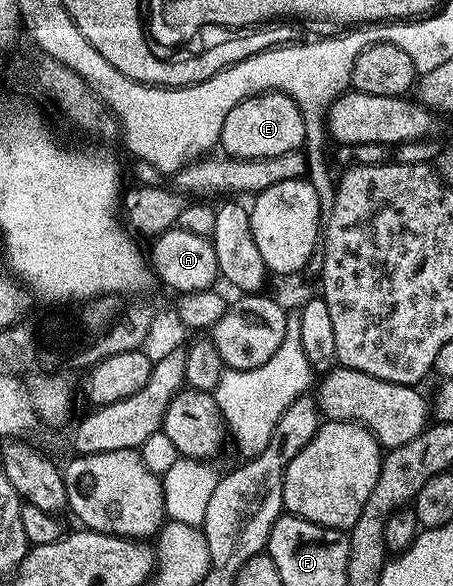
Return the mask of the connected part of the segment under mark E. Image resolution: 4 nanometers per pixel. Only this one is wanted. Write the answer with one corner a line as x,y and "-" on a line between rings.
264,91
262,95
252,95
223,121
219,147
226,156
235,159
265,159
296,152
305,143
305,122
299,105
291,96
282,91

